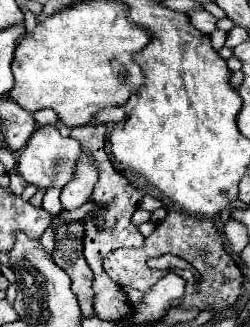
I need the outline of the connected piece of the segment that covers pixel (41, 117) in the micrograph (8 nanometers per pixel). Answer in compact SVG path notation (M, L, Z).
M51 109L35 111L33 117L35 117L35 123L37 123L39 127L43 127L43 125L55 125L55 123L57 123L57 115L55 115Z

